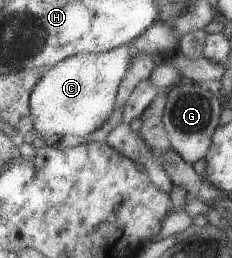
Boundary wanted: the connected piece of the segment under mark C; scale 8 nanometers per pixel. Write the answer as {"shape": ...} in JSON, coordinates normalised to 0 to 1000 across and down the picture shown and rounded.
{"shape":[[[668,89],[573,163],[487,190],[457,205],[345,209],[297,221],[233,256],[207,283],[181,291],[177,310],[147,333],[129,372],[134,442],[147,504],[159,523],[181,523],[207,543],[272,535],[272,527],[384,527],[435,488],[470,473],[504,403],[504,376],[522,318],[534,314],[552,264],[569,252],[573,221],[608,205],[659,205],[685,229],[690,202],[737,202],[780,151],[754,112],[707,89]]]}

